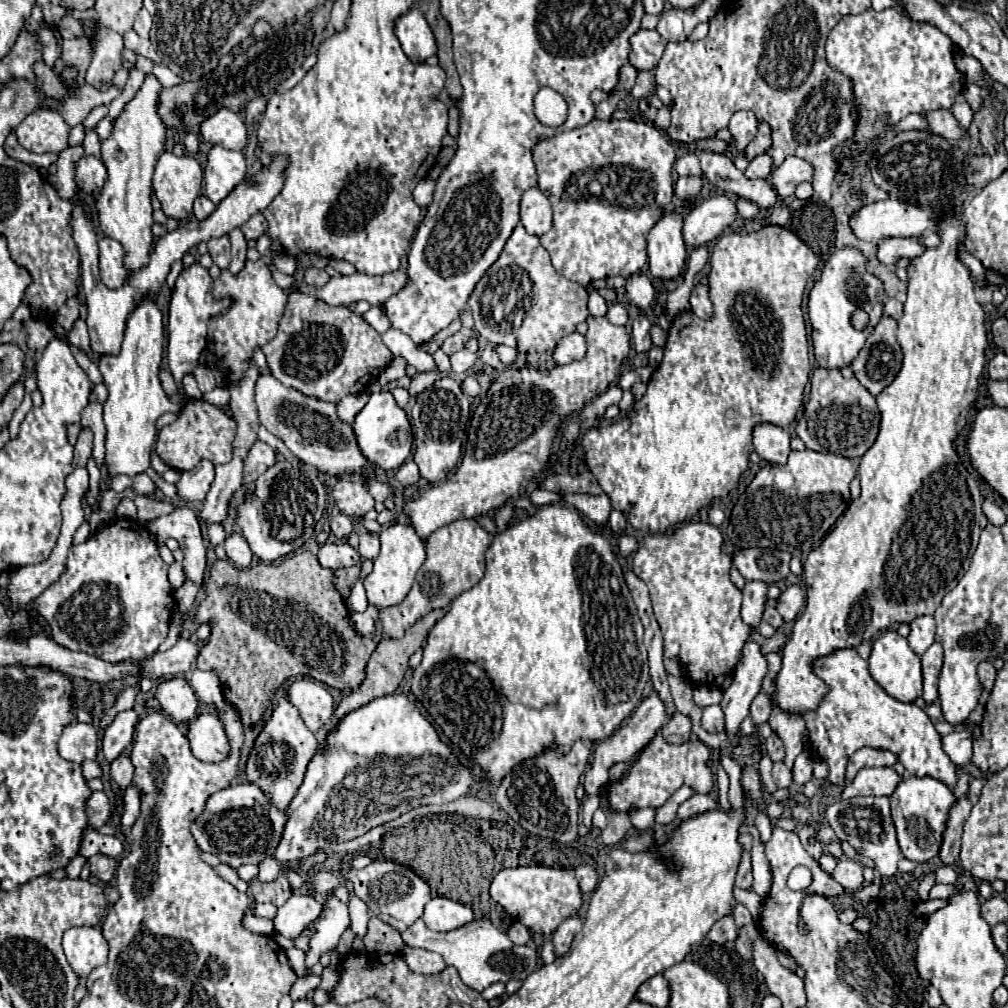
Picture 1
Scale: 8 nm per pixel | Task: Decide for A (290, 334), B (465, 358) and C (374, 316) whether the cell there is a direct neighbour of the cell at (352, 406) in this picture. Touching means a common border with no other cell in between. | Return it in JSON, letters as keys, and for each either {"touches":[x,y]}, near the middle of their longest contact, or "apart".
{"A":{"touches":[352,393]},"B":"apart","C":"apart"}

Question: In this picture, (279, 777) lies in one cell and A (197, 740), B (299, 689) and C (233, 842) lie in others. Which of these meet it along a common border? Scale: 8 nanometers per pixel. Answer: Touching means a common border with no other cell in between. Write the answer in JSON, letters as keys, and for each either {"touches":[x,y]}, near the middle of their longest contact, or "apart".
{"A":"apart","B":{"touches":[302,718]},"C":{"touches":[267,795]}}

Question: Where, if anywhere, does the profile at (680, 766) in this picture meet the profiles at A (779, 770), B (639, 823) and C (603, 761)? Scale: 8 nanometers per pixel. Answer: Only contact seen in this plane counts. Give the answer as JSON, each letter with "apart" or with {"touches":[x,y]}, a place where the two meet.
{"A":"apart","B":{"touches":[644,807]},"C":{"touches":[649,741]}}

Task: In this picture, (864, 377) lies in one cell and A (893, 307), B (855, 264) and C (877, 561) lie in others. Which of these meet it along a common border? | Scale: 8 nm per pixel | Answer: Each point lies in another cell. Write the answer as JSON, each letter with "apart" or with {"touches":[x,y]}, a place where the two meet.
{"A":{"touches":[890,317]},"B":{"touches":[866,339]},"C":{"touches":[902,358]}}

